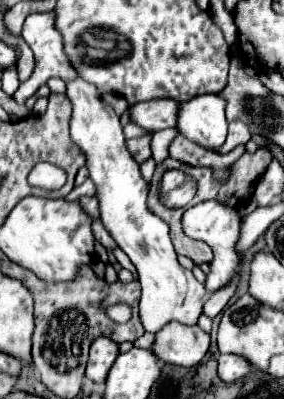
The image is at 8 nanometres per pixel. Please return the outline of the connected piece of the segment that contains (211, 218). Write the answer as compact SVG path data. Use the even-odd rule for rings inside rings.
M204 200L192 208L188 208L182 216L184 222L184 232L190 232L193 239L203 240L213 251L213 258L210 262L210 271L206 276L205 288L208 292L228 284L238 268L238 256L236 256L236 238L238 238L238 230L240 230L240 216L238 212L218 200Z

